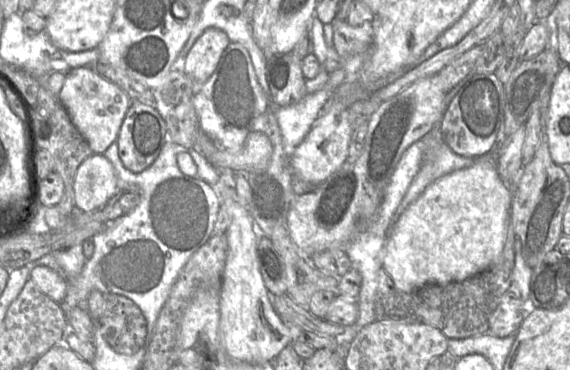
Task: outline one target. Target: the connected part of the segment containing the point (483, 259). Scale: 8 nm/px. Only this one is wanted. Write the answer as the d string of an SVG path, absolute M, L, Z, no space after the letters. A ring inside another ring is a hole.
M488 153L476 158L476 161L471 166L445 174L430 183L422 194L402 212L391 227L383 249L381 264L382 268L392 278L398 291L407 293L429 284L445 285L452 282L464 281L489 268L501 256L508 226L510 224L513 189L510 189L499 176L496 169L496 155L490 155L490 153Z

